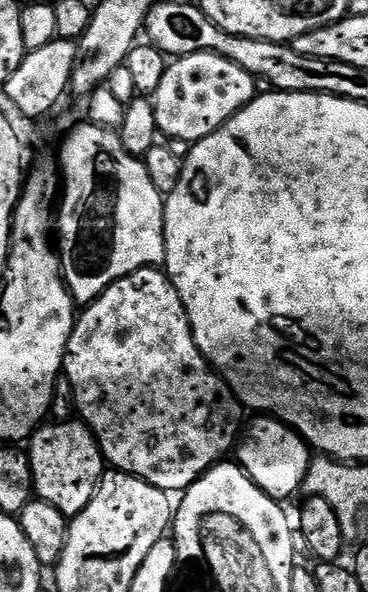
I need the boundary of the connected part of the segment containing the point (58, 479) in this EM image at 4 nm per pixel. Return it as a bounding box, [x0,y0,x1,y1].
[29,422,105,518]

